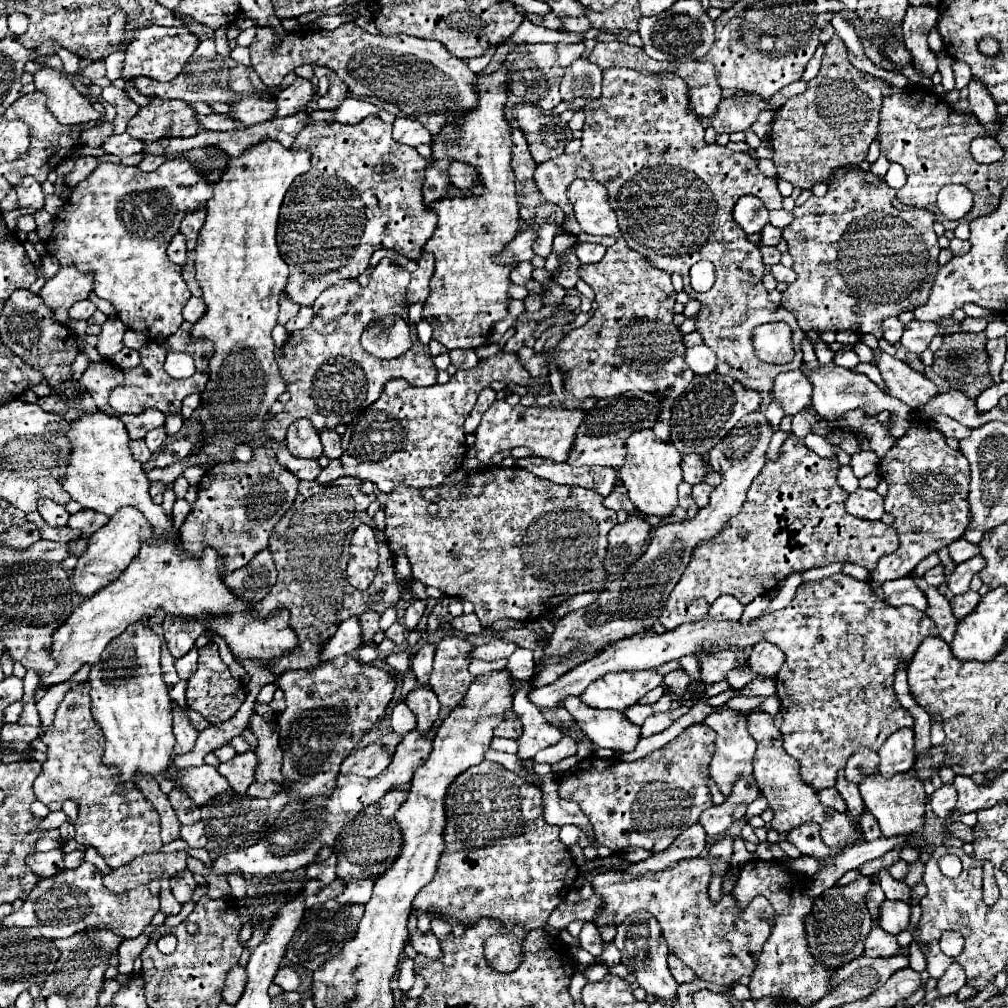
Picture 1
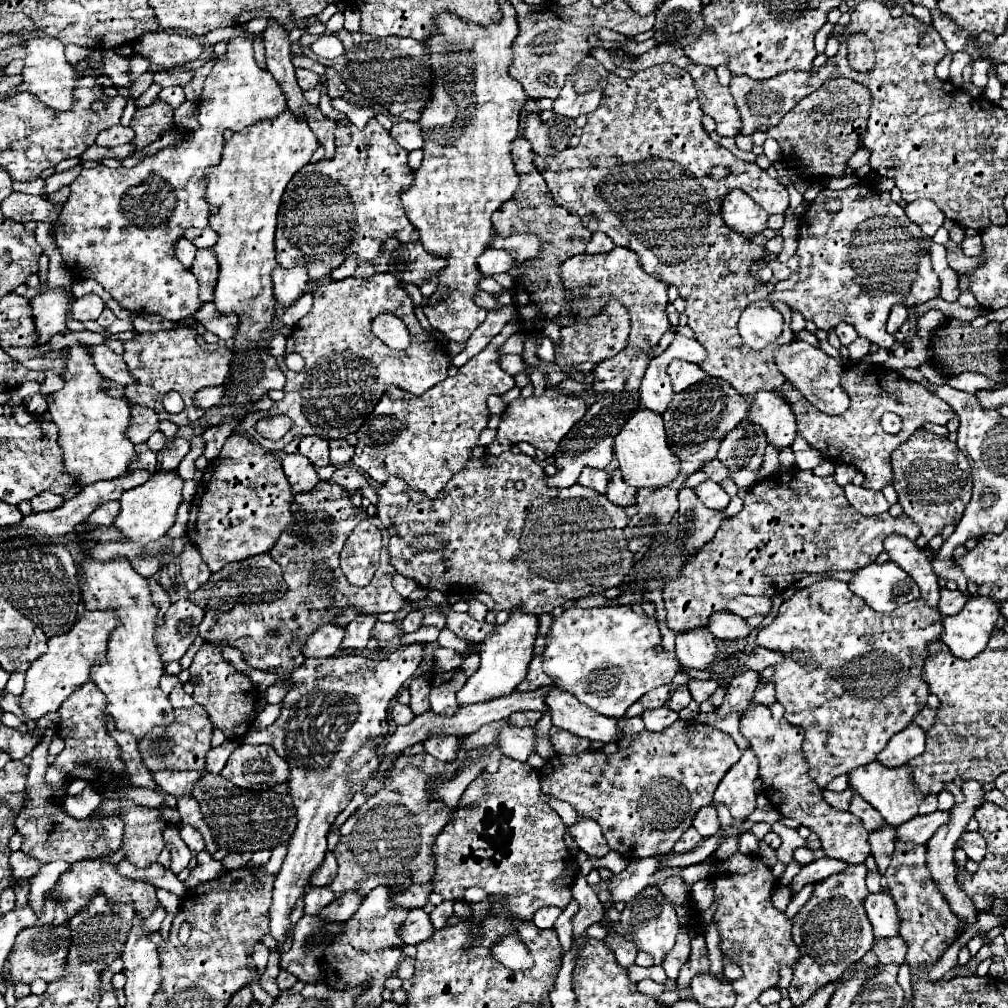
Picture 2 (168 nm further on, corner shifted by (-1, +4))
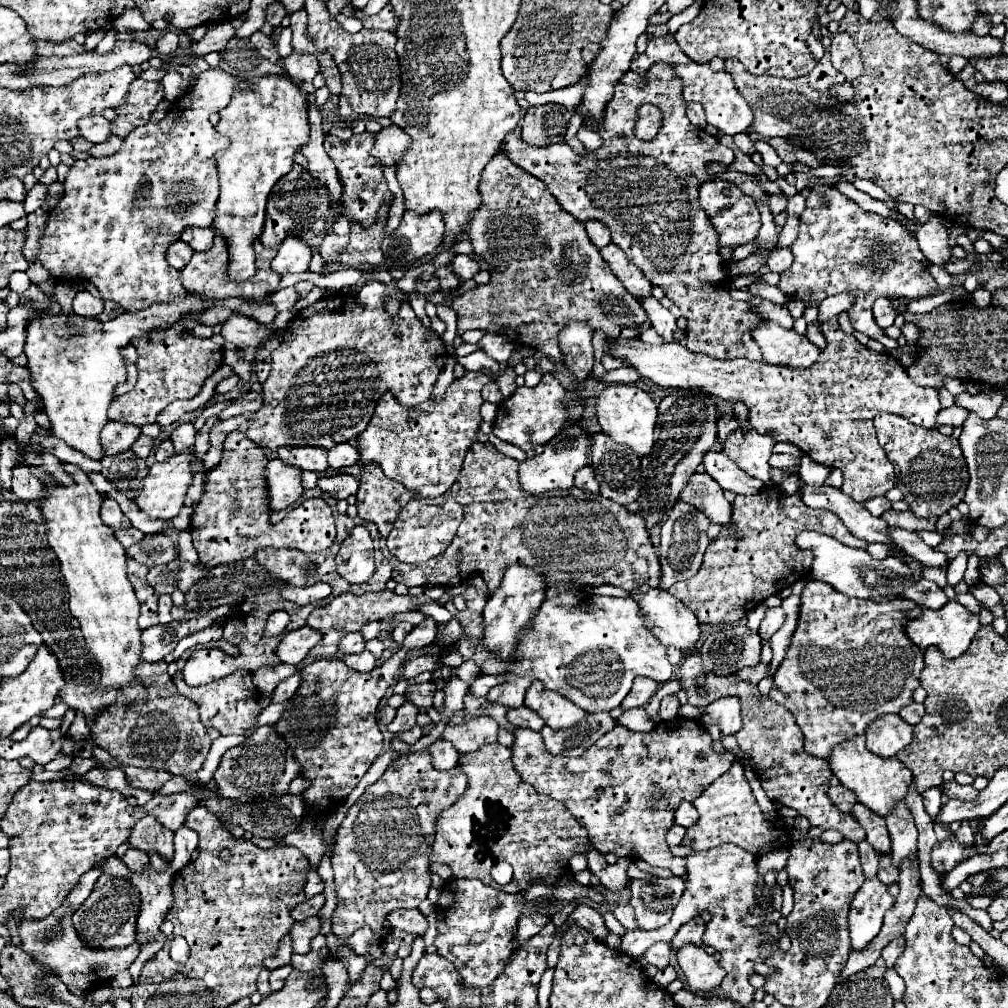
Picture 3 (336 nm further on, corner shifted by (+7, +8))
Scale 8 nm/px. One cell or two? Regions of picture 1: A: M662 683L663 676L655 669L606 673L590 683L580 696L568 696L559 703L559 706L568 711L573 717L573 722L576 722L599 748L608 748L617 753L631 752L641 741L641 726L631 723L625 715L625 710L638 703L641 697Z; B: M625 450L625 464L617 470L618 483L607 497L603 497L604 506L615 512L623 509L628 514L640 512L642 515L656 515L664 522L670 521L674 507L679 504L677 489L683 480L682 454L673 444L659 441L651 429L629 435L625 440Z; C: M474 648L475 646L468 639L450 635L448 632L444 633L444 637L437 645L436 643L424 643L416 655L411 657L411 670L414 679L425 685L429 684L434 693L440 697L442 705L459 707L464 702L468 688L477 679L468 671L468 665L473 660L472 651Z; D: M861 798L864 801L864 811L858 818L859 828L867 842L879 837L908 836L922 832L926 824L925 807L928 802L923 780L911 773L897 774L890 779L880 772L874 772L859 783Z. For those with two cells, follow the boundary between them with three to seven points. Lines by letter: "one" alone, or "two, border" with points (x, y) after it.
A: two, border (579, 696), (588, 706), (600, 709), (612, 708), (624, 712)
B: two, border (618, 482), (620, 481), (623, 484), (627, 497), (637, 511)
C: two, border (437, 645), (428, 678), (429, 683)
D: two, border (865, 807), (878, 823), (881, 835)

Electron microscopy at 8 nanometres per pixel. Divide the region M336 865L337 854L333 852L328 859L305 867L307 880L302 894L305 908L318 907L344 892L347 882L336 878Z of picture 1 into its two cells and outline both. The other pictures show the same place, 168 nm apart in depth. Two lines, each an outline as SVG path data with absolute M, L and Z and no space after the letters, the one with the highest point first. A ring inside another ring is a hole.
M333 852L328 859L311 863L306 866L304 872L307 880L320 879L323 883L330 884L336 879L337 854Z
M339 878L334 879L330 884L323 883L320 879L306 880L302 894L305 908L318 907L329 899L335 899L341 895L341 892L344 892L346 884L347 882Z

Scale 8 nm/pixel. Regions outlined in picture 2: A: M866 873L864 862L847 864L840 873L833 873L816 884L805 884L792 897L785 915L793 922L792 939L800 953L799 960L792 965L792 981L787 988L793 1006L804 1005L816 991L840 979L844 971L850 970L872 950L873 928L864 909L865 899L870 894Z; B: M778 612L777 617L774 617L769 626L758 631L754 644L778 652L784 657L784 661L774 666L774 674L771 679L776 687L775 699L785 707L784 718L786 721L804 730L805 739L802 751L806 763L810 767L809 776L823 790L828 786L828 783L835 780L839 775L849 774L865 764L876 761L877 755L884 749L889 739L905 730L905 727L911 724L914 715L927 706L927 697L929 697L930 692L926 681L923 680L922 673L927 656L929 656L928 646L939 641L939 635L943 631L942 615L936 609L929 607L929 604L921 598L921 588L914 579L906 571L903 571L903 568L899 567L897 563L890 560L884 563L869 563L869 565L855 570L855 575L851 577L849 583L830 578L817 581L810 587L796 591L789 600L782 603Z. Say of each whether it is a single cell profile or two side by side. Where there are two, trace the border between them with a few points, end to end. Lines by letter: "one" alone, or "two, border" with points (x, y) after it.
A: two, border (816, 884), (811, 896), (794, 915), (792, 920)
B: two, border (848, 583), (856, 594), (880, 612), (920, 598)

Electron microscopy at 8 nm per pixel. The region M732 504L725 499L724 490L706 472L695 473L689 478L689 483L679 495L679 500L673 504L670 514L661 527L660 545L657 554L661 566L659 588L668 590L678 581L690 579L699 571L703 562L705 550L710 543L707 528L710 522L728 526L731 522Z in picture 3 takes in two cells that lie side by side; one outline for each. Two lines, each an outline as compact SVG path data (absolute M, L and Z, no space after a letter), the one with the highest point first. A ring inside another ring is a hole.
M706 472L691 475L679 499L705 513L710 522L721 526L728 526L731 522L732 504L725 499L724 490L719 483Z
M679 499L673 504L670 514L661 527L661 543L657 547L661 566L661 578L658 585L660 589L668 590L674 583L690 579L699 571L705 550L710 543L707 536L709 523L710 520L705 513L689 505L686 501Z

